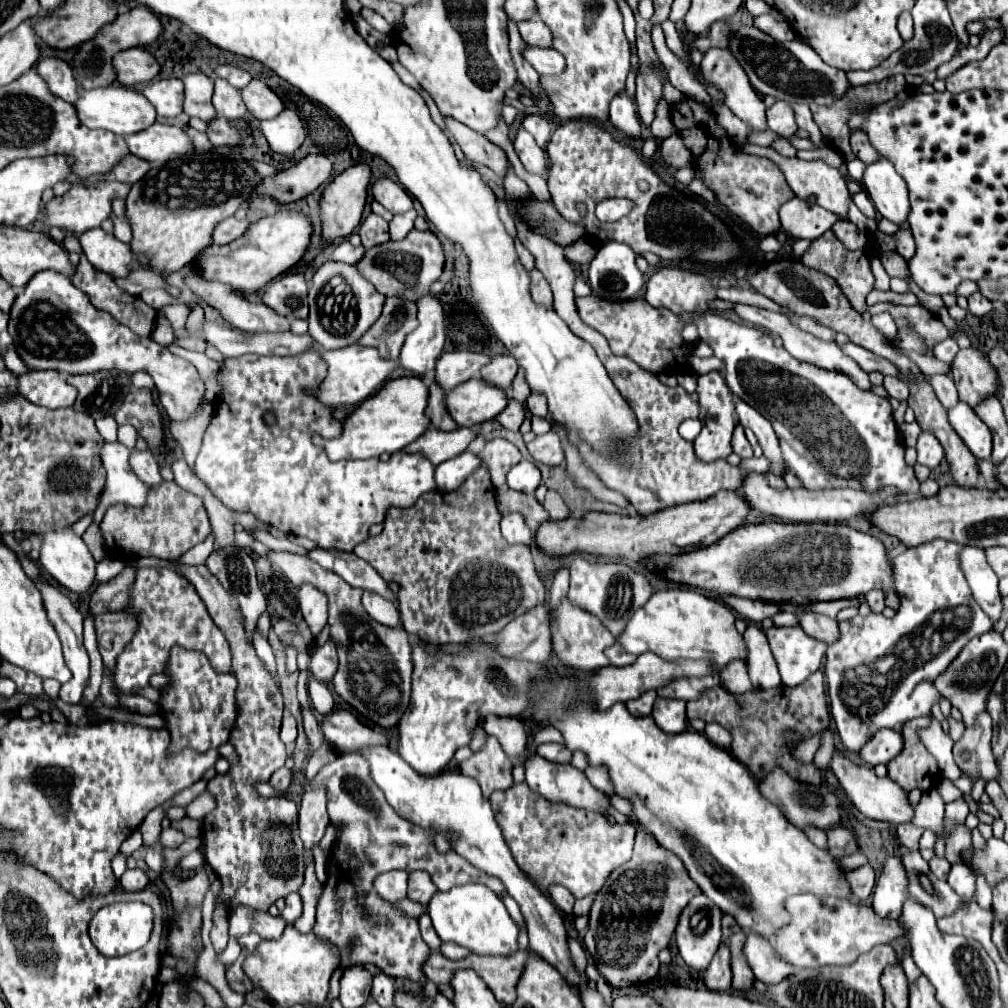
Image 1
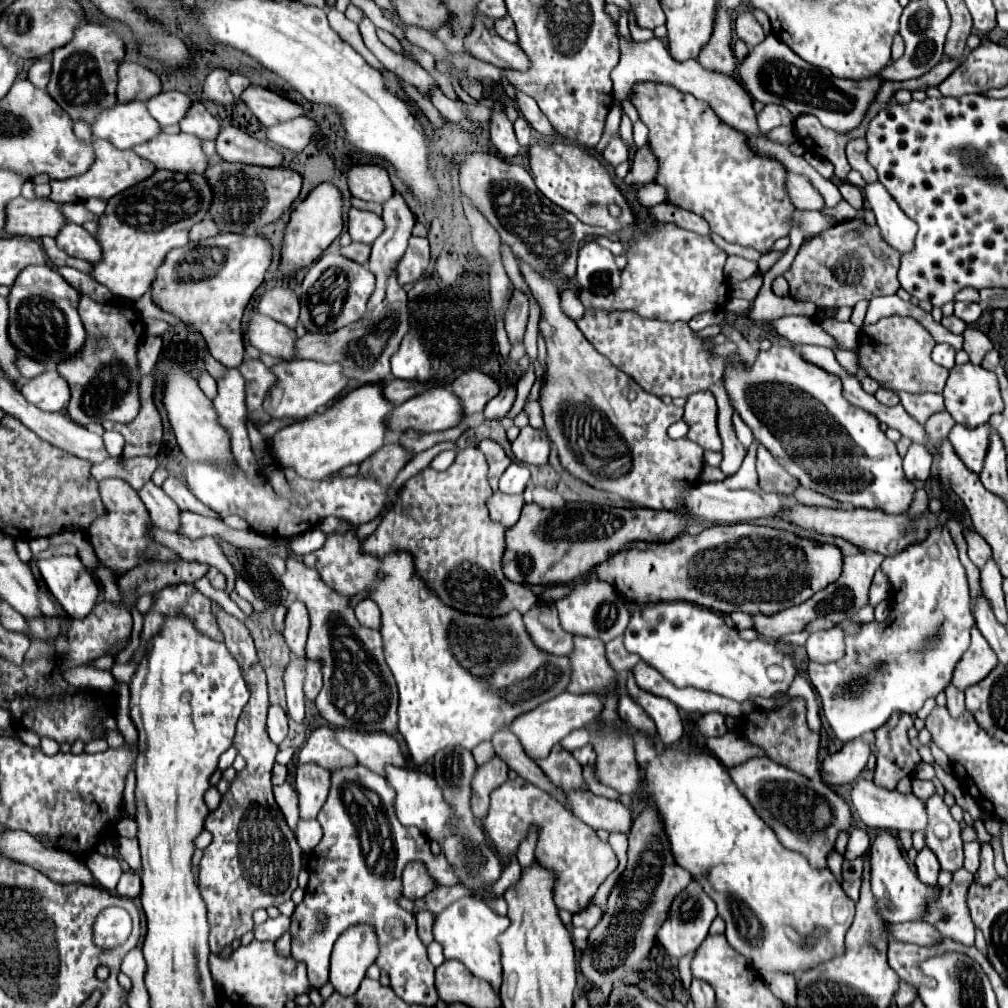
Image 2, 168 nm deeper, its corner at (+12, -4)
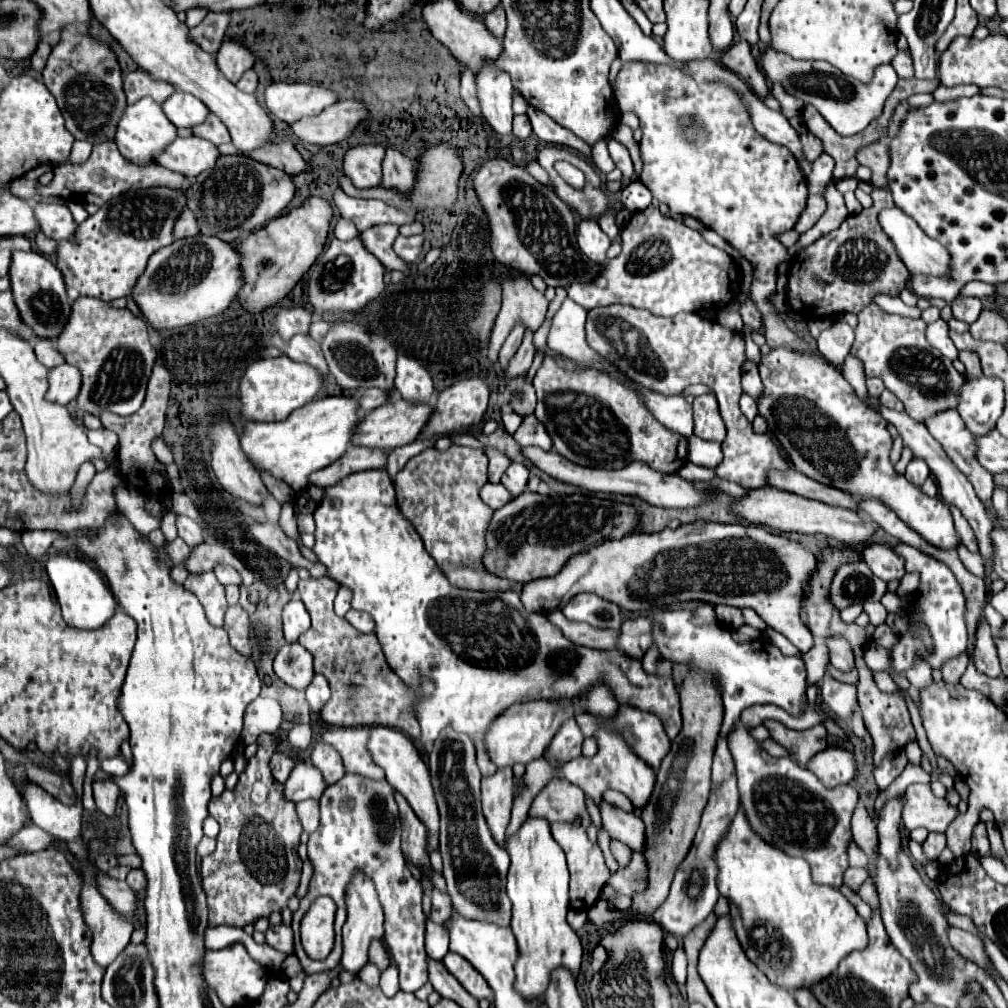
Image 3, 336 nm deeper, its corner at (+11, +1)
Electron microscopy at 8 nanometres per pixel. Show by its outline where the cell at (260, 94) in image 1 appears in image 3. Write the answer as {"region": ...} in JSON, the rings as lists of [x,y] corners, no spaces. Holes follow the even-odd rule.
{"region":[[[273,83],[265,91],[265,99],[273,117],[295,123],[297,119],[319,115],[325,107],[337,103],[339,95],[319,85]]]}

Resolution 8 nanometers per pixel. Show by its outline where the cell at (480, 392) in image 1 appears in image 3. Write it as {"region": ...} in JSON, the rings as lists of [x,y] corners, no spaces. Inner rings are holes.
{"region":[[[393,399],[391,403],[373,409],[371,413],[365,415],[365,419],[361,419],[361,435],[353,439],[353,445],[381,447],[381,451],[391,451],[401,443],[411,443],[423,431],[431,411],[433,411],[431,403],[407,403],[403,399]]]}

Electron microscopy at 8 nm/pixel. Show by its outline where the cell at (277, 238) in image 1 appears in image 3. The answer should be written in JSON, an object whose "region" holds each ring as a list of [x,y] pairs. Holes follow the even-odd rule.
{"region":[[[195,235],[173,241],[169,247],[155,251],[143,271],[131,299],[139,307],[141,317],[157,331],[193,325],[201,319],[223,313],[237,297],[243,283],[239,255],[233,245],[217,239]]]}

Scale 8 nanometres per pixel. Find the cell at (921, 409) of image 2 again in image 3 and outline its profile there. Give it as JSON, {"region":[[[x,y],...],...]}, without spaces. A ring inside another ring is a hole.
{"region":[[[951,409],[943,411],[935,417],[927,419],[929,433],[943,445],[949,459],[967,475],[967,479],[973,483],[973,489],[977,491],[977,497],[987,503],[993,493],[993,473],[989,473],[981,463],[977,461],[977,447],[973,447],[973,433],[965,427],[961,415]]]}

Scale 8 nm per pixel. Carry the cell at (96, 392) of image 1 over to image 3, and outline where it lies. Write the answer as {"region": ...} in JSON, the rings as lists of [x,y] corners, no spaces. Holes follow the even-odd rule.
{"region":[[[79,297],[71,305],[69,323],[57,337],[57,347],[65,353],[67,363],[81,369],[83,387],[77,397],[79,411],[93,415],[101,411],[133,415],[141,407],[157,357],[149,343],[147,323],[141,317],[135,317],[127,307],[113,309],[101,299]]]}

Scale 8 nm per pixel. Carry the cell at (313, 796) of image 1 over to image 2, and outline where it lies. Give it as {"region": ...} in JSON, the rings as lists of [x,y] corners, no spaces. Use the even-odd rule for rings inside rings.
{"region":[[[316,764],[298,766],[296,792],[300,820],[312,820],[318,816],[330,788],[330,770]]]}

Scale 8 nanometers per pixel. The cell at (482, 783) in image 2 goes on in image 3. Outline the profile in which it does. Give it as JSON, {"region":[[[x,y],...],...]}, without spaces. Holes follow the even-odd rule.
{"region":[[[511,767],[497,769],[493,777],[481,781],[481,801],[483,801],[483,815],[489,825],[493,839],[503,845],[505,843],[505,829],[511,819],[511,805],[513,805],[513,771]]]}

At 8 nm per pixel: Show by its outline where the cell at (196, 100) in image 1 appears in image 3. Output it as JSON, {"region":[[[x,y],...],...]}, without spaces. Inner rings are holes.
{"region":[[[213,113],[205,119],[205,123],[193,127],[193,135],[201,137],[201,139],[207,139],[207,141],[211,141],[211,143],[215,143],[215,145],[231,143],[231,137],[229,137],[227,127],[225,127]]]}

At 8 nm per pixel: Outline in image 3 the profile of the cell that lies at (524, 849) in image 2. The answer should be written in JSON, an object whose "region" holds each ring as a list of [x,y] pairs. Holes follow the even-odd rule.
{"region":[[[561,777],[549,779],[549,783],[537,793],[529,815],[545,817],[549,823],[579,821],[585,827],[591,825],[591,817],[585,807],[583,791]]]}

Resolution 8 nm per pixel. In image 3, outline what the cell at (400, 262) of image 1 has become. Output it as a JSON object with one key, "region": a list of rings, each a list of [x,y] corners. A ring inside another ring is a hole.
{"region":[[[399,235],[393,243],[393,251],[407,263],[417,263],[421,249],[423,249],[423,235],[411,235],[411,237]]]}

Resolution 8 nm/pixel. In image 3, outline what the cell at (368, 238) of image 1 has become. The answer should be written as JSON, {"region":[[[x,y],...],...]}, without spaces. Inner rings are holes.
{"region":[[[335,189],[333,203],[339,209],[339,215],[345,219],[351,219],[357,227],[357,231],[365,231],[369,227],[381,225],[381,223],[395,223],[405,225],[415,221],[413,213],[403,213],[395,207],[389,207],[377,199],[357,199],[345,195],[341,189]]]}

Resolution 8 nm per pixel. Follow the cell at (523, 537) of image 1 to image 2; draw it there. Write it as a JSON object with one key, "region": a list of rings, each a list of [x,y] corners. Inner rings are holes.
{"region":[[[494,492],[492,498],[488,500],[490,518],[494,522],[502,524],[506,530],[512,528],[512,524],[516,524],[516,520],[520,518],[522,506],[524,506],[522,496],[508,496],[502,492]]]}

